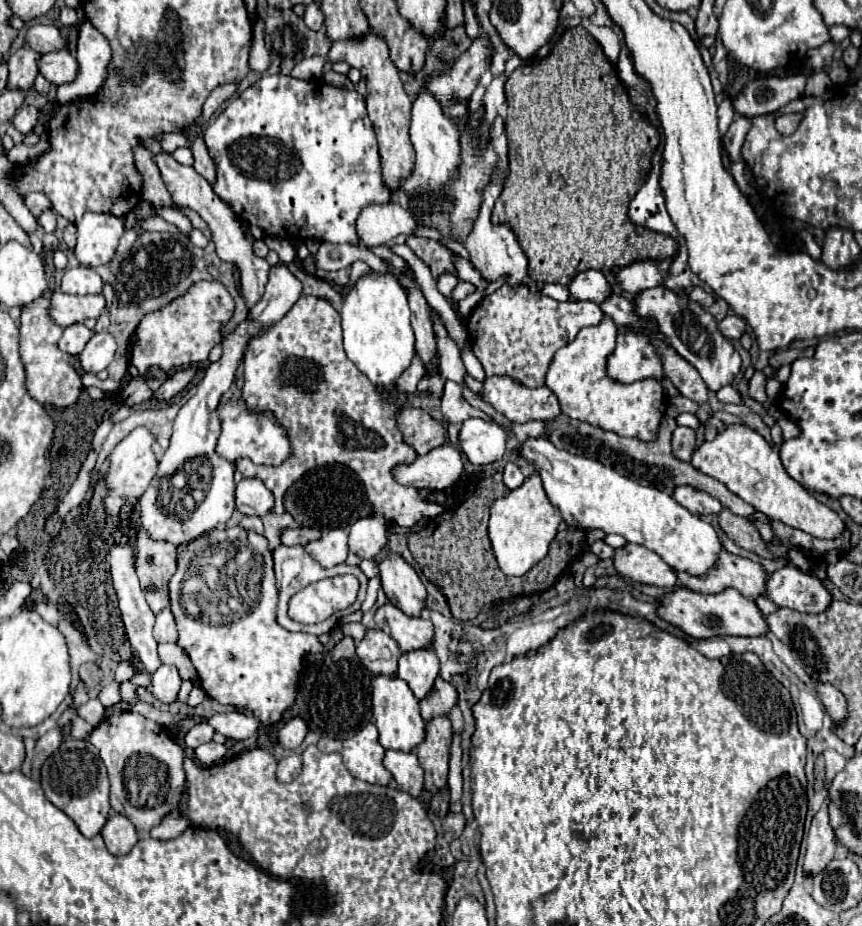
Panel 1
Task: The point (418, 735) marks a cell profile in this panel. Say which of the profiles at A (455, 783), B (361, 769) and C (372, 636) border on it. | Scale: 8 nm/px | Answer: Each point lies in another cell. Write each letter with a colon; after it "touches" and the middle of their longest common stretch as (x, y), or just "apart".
A: apart
B: touches (378, 735)
C: touches (385, 675)

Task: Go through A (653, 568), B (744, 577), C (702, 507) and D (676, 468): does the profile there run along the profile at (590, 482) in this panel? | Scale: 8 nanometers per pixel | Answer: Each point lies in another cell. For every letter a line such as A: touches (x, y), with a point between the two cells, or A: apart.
A: touches (656, 554)
B: touches (708, 573)
C: touches (686, 508)
D: touches (609, 466)

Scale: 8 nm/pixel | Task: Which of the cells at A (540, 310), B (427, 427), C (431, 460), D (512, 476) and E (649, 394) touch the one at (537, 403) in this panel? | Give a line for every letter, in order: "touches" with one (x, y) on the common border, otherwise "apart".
A: touches (515, 381)
B: apart
C: apart
D: apart
E: touches (556, 397)

